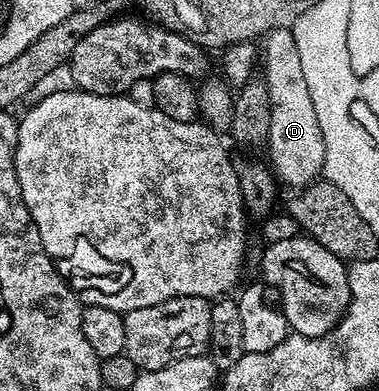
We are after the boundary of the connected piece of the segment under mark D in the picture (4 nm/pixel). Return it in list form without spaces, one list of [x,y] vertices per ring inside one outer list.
[[[289,27],[271,30],[263,38],[262,78],[270,96],[270,129],[266,140],[269,166],[275,178],[293,190],[303,190],[315,182],[323,172],[325,163],[325,142],[315,116],[310,87],[302,71],[302,61],[297,41]]]

